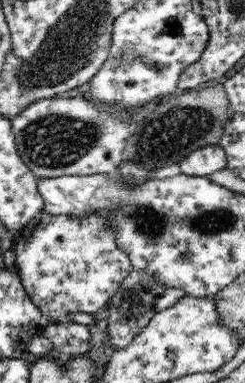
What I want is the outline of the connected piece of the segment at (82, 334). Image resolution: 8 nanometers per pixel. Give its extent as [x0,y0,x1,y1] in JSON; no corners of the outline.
[41,321,93,356]

